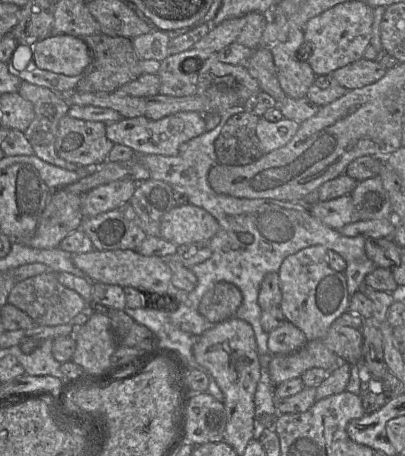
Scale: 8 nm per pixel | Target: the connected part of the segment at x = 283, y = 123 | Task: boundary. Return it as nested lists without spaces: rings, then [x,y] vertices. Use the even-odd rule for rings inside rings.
[[[260,118],[256,134],[263,154],[285,146],[296,134],[299,125],[296,121],[286,118],[277,122],[269,122]]]

